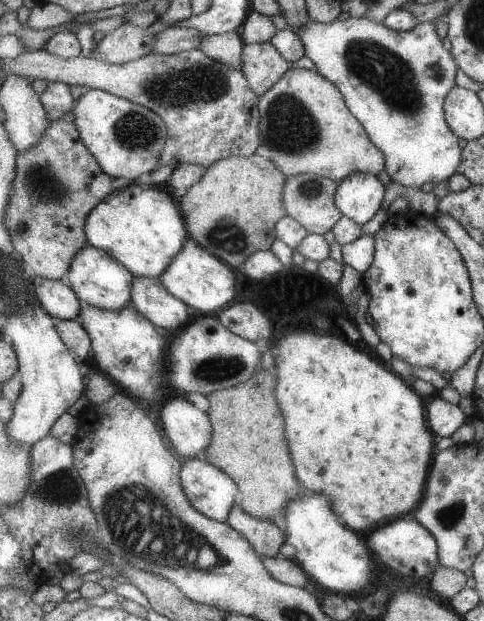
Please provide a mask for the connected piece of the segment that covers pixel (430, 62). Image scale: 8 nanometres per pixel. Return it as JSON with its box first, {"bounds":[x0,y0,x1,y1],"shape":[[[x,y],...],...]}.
{"bounds":[298,16,463,187],"shape":[[[364,16],[360,18],[349,17],[343,21],[336,19],[329,23],[310,22],[308,26],[304,26],[304,28],[298,32],[306,48],[306,56],[314,62],[320,74],[330,79],[330,82],[333,82],[342,91],[342,94],[345,95],[347,106],[352,111],[352,114],[365,126],[370,139],[373,139],[374,144],[386,155],[385,170],[390,176],[390,179],[393,182],[402,184],[402,186],[418,187],[423,184],[430,184],[430,182],[434,185],[444,182],[458,173],[458,166],[460,166],[460,162],[462,162],[463,149],[462,146],[460,146],[460,137],[448,126],[445,115],[446,97],[448,97],[450,90],[453,90],[455,86],[454,80],[456,74],[458,74],[459,66],[451,50],[444,48],[442,40],[440,36],[438,36],[438,32],[436,32],[436,23],[434,20],[429,22],[425,21],[418,24],[418,26],[412,30],[398,32],[397,30],[387,27],[384,23],[379,23]]]}

